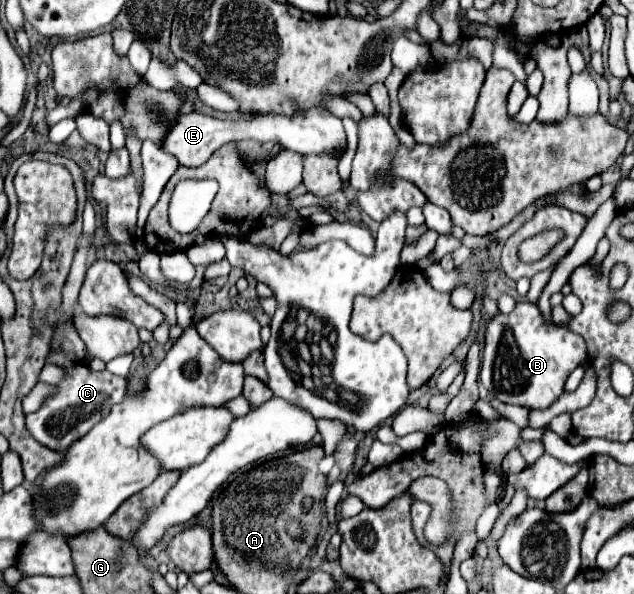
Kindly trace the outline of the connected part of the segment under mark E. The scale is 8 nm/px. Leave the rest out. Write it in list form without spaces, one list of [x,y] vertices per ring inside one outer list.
[[[310,109],[308,113],[286,117],[286,115],[242,115],[238,121],[220,121],[202,113],[180,113],[178,119],[166,131],[166,139],[162,139],[160,149],[174,155],[180,165],[184,167],[198,167],[224,143],[228,141],[242,141],[242,139],[256,139],[256,141],[278,141],[290,151],[298,151],[302,155],[318,155],[318,153],[336,153],[342,155],[346,151],[346,133],[342,121],[332,113],[322,109]]]

